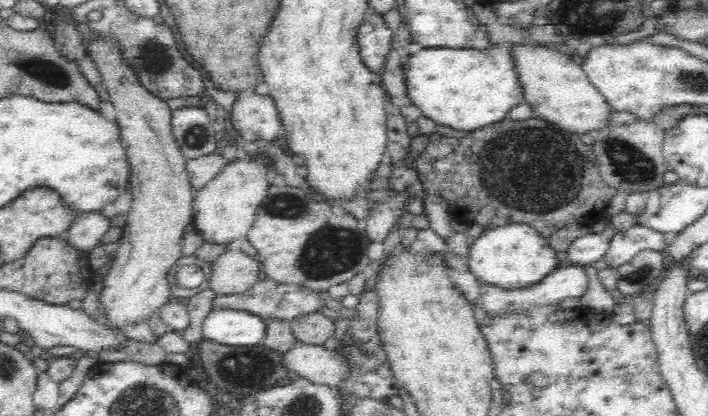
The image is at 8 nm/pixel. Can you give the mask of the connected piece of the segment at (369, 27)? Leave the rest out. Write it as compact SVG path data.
M370 11L362 19L358 42L362 59L376 74L381 74L394 49L394 30L388 27L384 14Z

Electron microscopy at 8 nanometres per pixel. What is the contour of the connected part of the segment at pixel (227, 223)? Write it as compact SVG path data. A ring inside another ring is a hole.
M252 150L246 152L244 158L236 157L232 162L225 162L217 172L216 176L206 183L195 194L194 205L194 224L196 229L204 233L206 241L228 241L232 242L245 236L250 230L250 227L256 220L258 208L266 196L274 182L270 179L271 175L276 174L276 160L272 154L268 154L266 150Z

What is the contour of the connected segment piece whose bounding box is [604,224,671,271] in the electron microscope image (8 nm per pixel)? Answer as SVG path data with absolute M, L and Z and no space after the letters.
M635 224L624 232L615 232L610 242L610 248L604 256L606 269L618 271L640 250L654 249L666 251L669 246L671 235L650 228Z

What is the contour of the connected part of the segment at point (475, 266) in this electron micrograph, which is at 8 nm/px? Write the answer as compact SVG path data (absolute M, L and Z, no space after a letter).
M506 224L502 228L490 228L471 242L470 258L468 260L471 272L482 282L490 287L500 288L502 291L522 291L525 288L541 284L546 276L550 275L558 265L558 252L550 246L548 238L540 236L534 228L526 224Z

